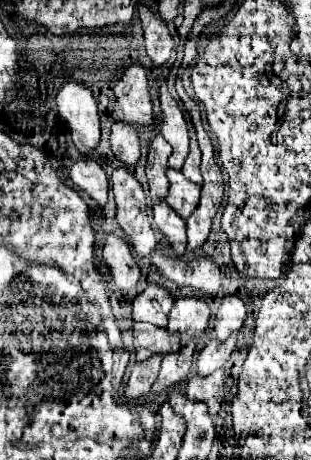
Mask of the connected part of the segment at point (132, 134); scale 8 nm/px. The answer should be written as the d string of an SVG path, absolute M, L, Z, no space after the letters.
M113 120L109 142L111 142L113 154L125 166L137 164L137 160L141 156L141 146L139 146L139 136L137 136L137 130L133 124L123 122L123 120Z

